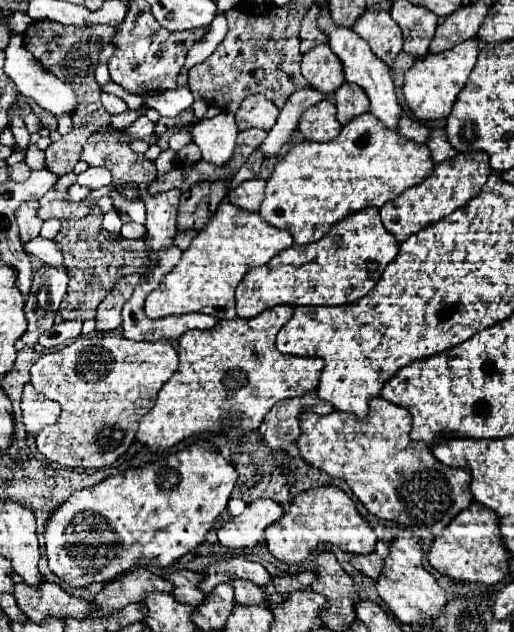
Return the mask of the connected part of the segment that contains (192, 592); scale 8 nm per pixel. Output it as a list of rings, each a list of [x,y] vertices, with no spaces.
[[[178,570],[174,574],[168,574],[166,576],[172,584],[174,584],[174,592],[172,596],[184,604],[190,604],[190,606],[200,606],[204,602],[204,592],[198,588],[198,584],[202,582],[202,574],[198,572],[190,572],[190,570]]]

